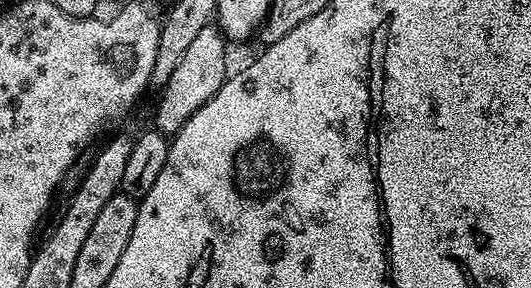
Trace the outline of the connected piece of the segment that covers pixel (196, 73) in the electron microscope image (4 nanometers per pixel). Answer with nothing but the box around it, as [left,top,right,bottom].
[153,25,226,137]

